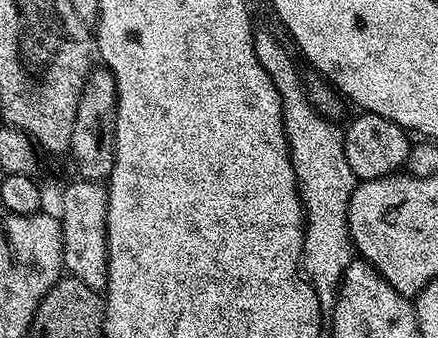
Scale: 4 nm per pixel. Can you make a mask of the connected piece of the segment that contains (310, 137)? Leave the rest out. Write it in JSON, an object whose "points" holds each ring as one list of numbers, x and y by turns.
{"points":[[258,29,254,32,256,57,260,57,260,65,264,65,264,73,272,77,272,85,276,85,276,93,280,97,292,169,296,173,298,193,302,197,302,210,306,213,302,270,320,301,320,309,324,313,330,313,338,299,338,287,344,273,356,258,348,229,348,205,356,180,352,169,348,169,347,158,344,157,343,128,337,122,324,118,312,105,304,79,302,83,299,60,295,52,287,47,274,31]]}

